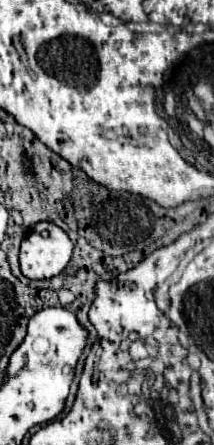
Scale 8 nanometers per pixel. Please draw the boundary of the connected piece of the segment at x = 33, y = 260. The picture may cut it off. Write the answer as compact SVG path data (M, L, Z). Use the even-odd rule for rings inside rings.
M39 222L21 242L21 272L29 280L55 278L69 264L71 256L73 244L69 236L53 222ZM41 230L47 230L49 238L43 238Z

